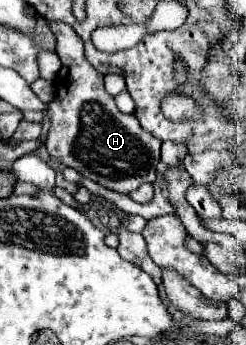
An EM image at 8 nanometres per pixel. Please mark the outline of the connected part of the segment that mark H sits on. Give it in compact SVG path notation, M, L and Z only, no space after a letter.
M49 21L49 25L57 37L57 55L63 63L55 79L55 99L47 111L51 119L51 131L45 141L49 155L75 169L83 179L125 195L141 183L153 183L157 179L157 163L161 161L161 141L143 131L133 115L117 109L113 97L103 87L103 75L85 59L81 37L65 23Z

